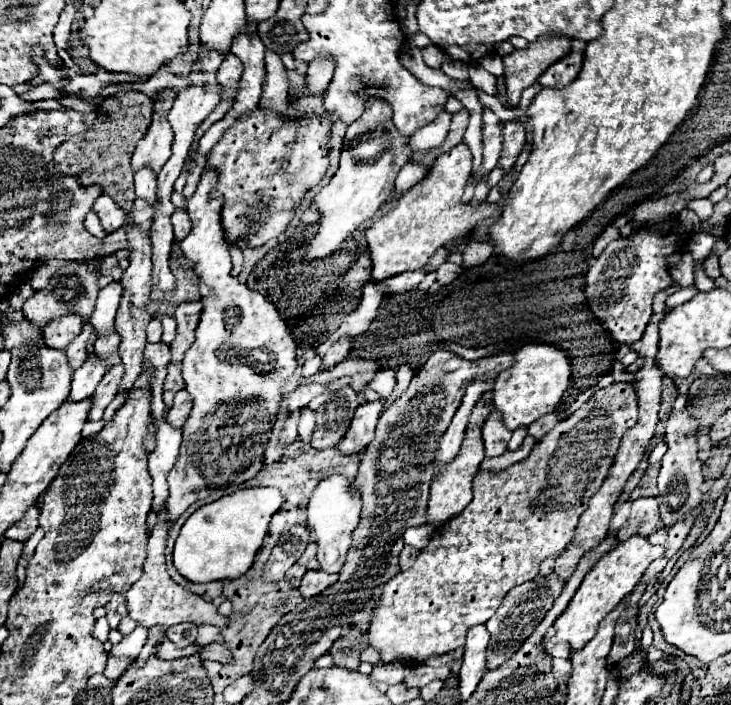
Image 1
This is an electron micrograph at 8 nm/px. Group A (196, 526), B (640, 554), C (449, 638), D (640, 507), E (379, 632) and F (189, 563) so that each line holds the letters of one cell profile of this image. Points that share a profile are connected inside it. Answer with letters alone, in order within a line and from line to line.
A F
B
C E
D

